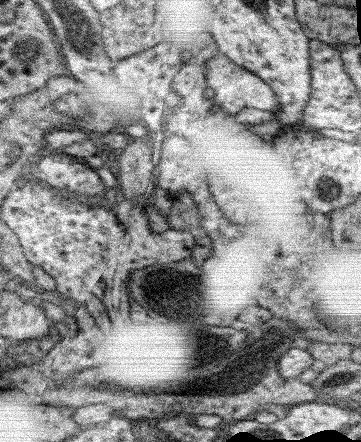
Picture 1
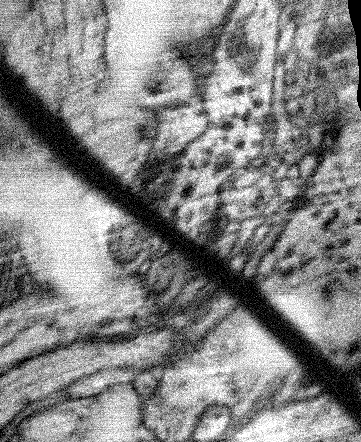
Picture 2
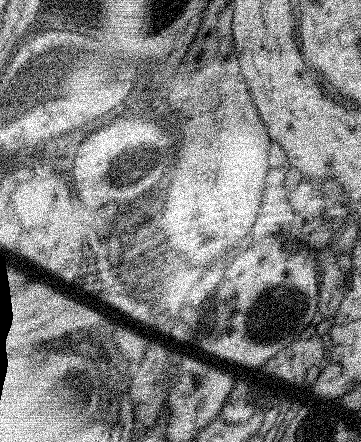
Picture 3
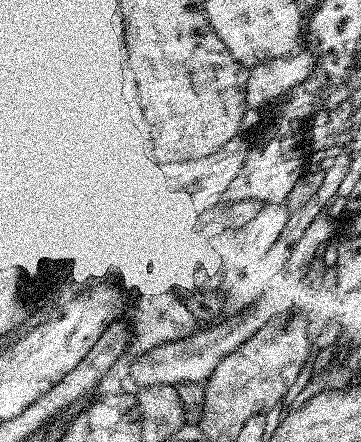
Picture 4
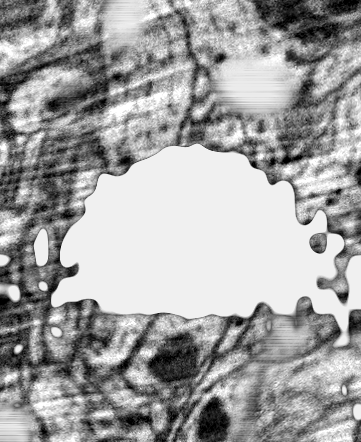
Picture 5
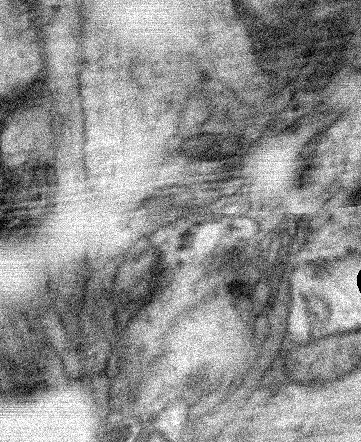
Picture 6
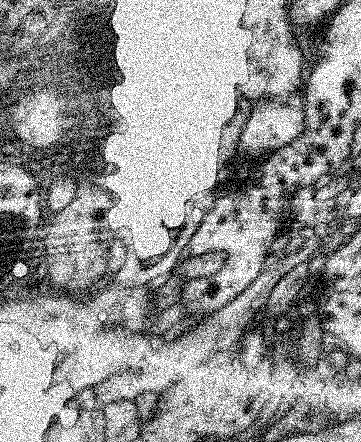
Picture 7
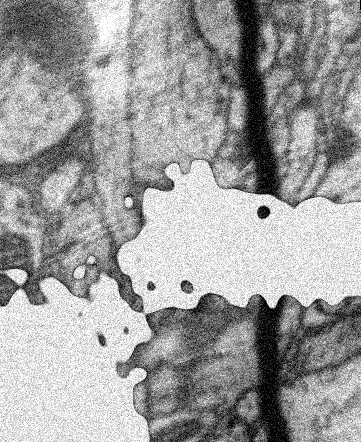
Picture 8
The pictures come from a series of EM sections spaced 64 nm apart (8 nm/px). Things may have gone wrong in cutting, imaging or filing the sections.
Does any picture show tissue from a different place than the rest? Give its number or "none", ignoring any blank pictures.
1

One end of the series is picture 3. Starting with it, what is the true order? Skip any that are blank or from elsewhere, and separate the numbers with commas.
3, 5, 6, 8, 4, 7, 2

